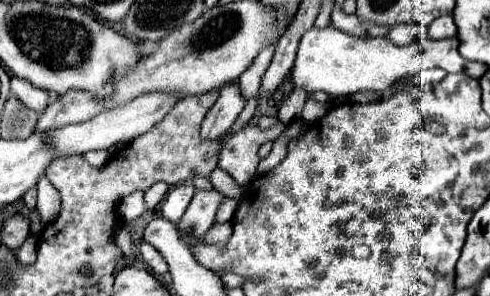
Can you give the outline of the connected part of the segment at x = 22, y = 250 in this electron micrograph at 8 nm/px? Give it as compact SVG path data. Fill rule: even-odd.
M29 235L29 237L25 239L25 243L19 247L19 251L17 251L17 259L19 259L19 263L29 265L29 263L35 261L35 257L37 257L35 241L33 241L33 235Z

